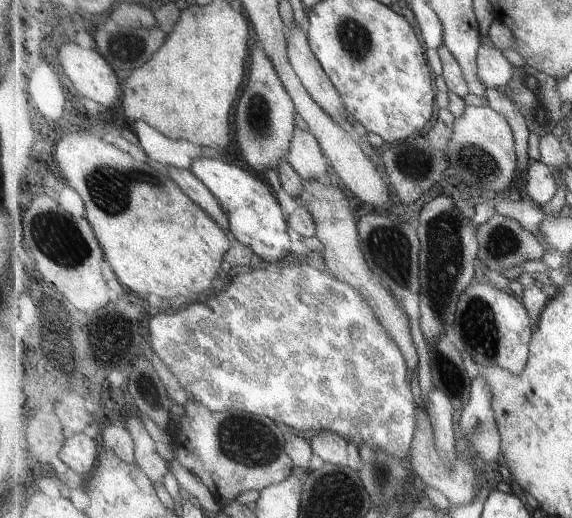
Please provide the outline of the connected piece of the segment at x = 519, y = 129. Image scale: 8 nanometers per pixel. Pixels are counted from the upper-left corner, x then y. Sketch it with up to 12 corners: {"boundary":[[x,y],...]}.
{"boundary":[[487,90],[489,107],[510,123],[518,169],[528,170],[529,126],[513,98]]}

